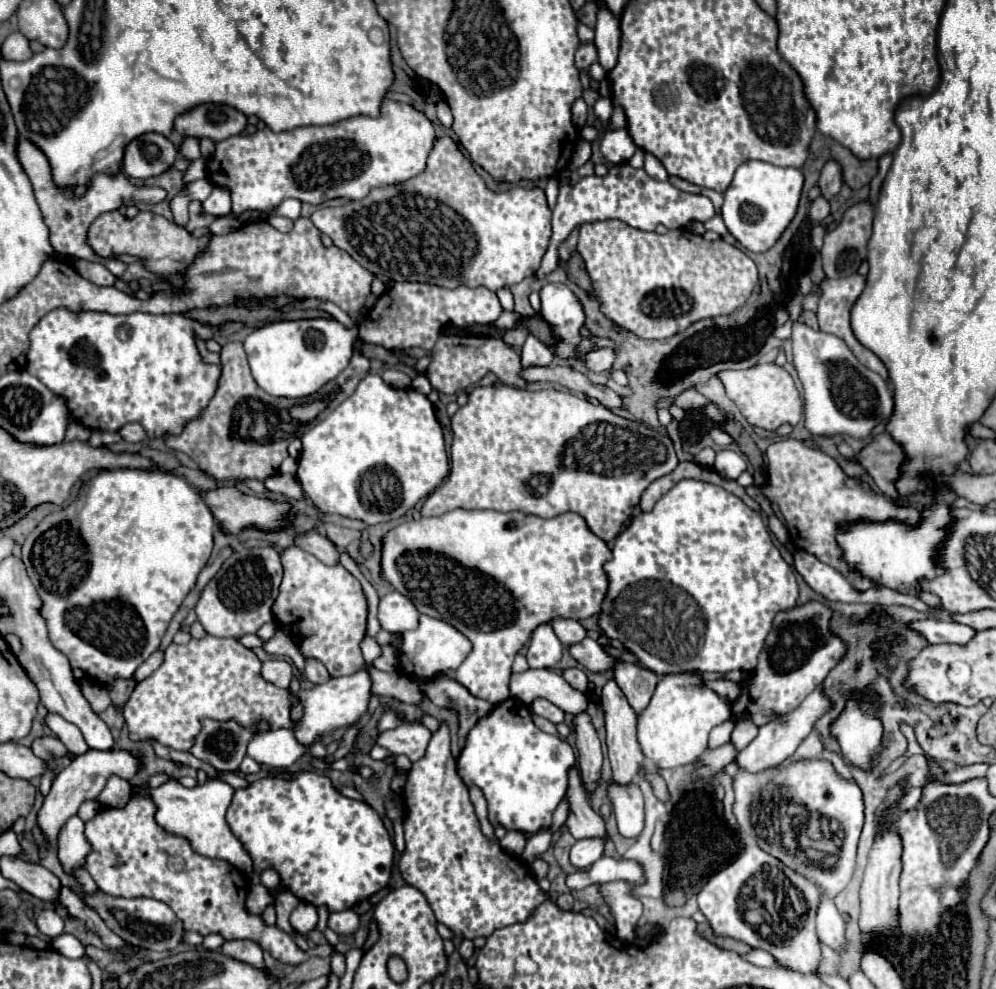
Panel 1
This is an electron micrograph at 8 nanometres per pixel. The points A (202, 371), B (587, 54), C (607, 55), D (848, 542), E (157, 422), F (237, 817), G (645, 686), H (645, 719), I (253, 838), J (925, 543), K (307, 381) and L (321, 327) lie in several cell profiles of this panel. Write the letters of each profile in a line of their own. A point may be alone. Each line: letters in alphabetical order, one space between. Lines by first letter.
A E
B
C
D J
F I
G
H
K L

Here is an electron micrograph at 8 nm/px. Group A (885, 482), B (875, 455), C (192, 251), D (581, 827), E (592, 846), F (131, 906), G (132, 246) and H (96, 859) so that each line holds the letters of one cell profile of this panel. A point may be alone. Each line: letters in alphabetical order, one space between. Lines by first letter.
A B
C G
D
E
F
H

